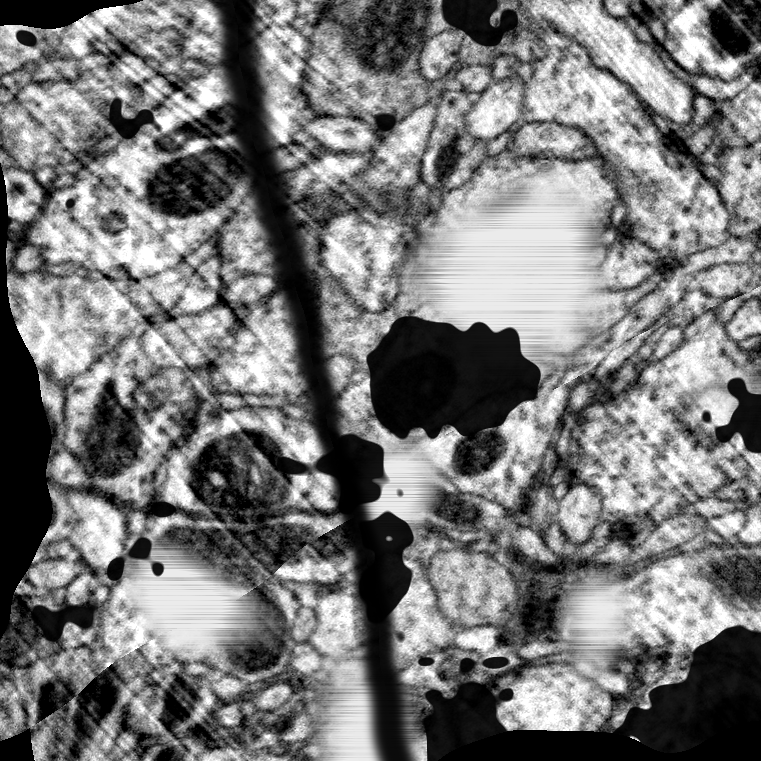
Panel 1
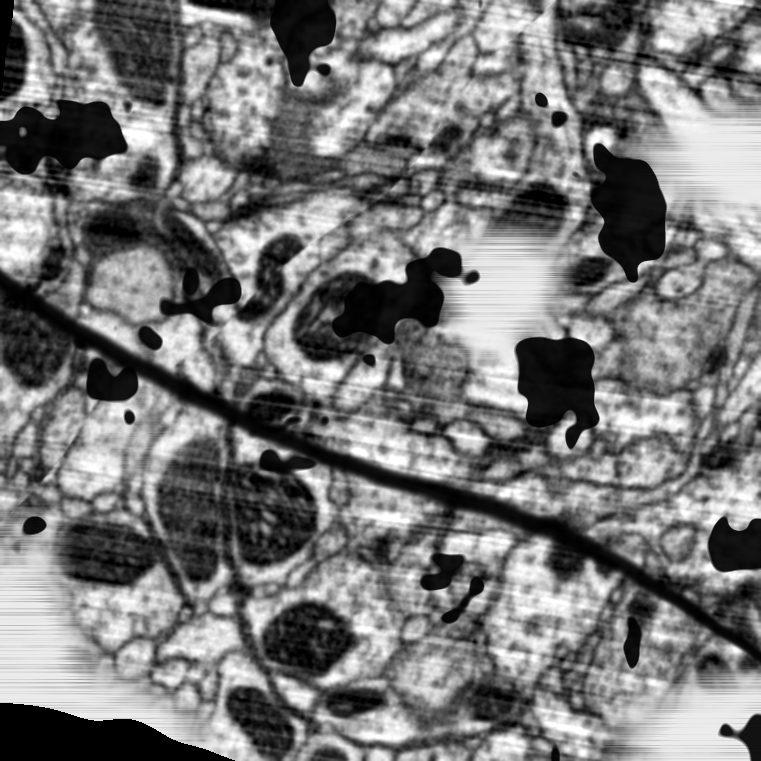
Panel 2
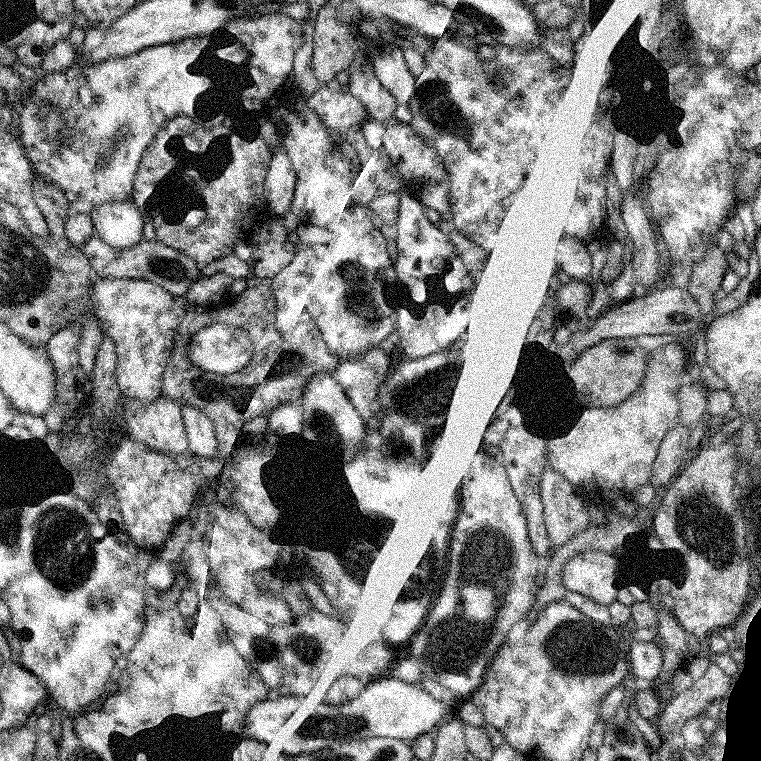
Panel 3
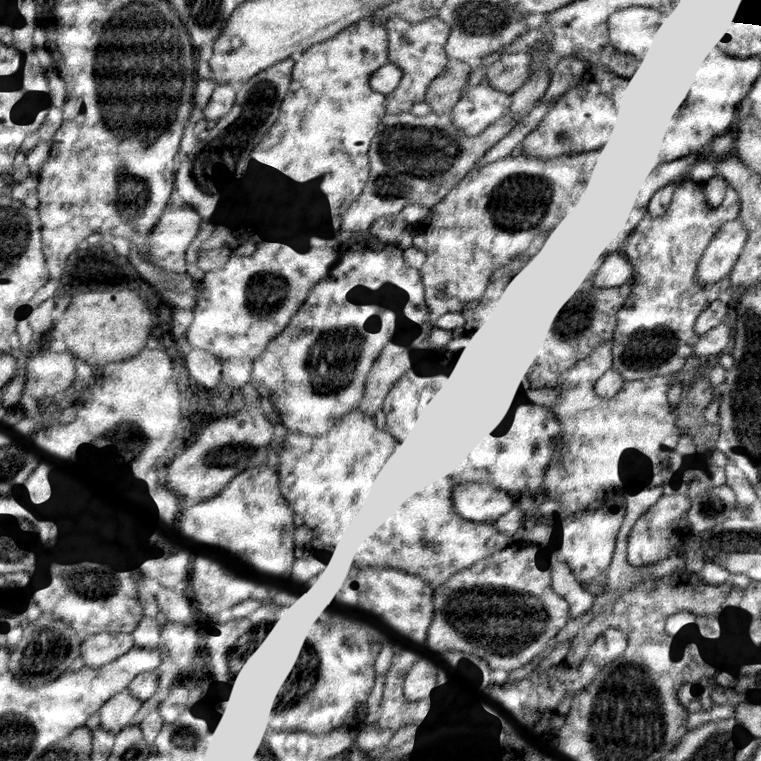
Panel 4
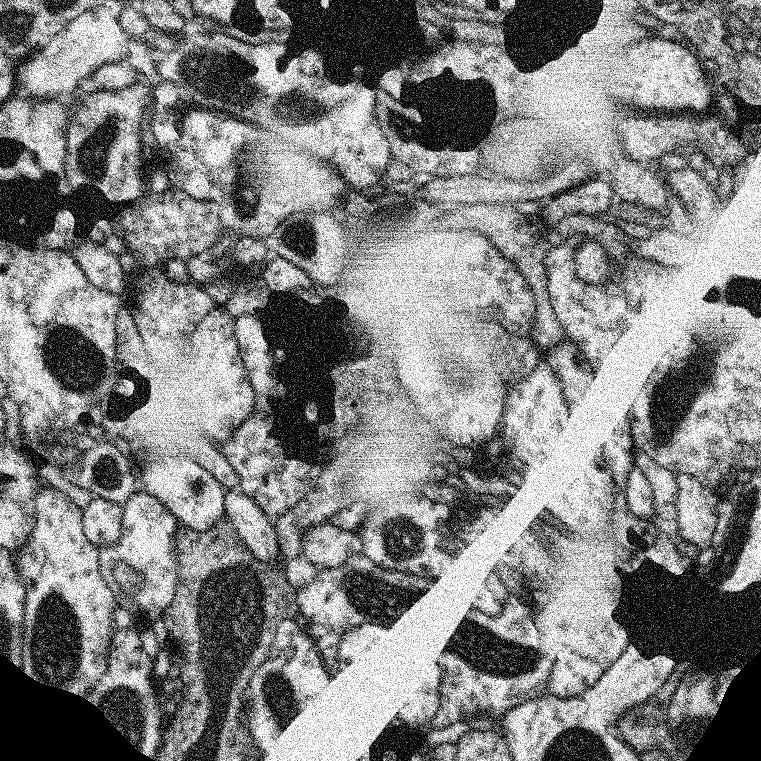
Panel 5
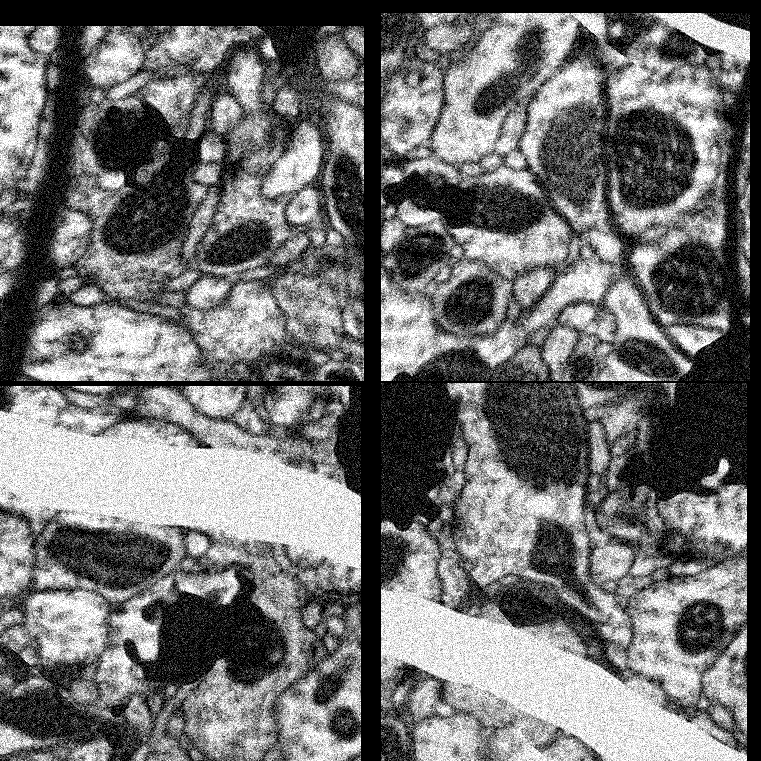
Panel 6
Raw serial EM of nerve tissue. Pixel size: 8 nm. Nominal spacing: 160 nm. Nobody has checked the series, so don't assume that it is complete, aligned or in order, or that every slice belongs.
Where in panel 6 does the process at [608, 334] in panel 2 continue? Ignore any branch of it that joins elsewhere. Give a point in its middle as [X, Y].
[210, 291]

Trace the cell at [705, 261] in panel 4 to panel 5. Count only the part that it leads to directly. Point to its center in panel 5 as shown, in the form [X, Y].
[326, 544]

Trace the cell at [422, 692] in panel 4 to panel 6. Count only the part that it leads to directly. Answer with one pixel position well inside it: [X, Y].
[66, 623]

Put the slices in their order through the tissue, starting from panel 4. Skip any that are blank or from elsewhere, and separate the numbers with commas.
4, 6, 2, 1, 3, 5

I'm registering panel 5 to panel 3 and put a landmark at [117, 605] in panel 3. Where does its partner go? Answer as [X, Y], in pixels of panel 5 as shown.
[67, 292]

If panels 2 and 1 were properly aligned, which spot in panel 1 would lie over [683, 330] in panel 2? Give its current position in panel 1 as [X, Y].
[380, 52]

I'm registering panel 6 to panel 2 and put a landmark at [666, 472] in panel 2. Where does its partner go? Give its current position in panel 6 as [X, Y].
[317, 417]

